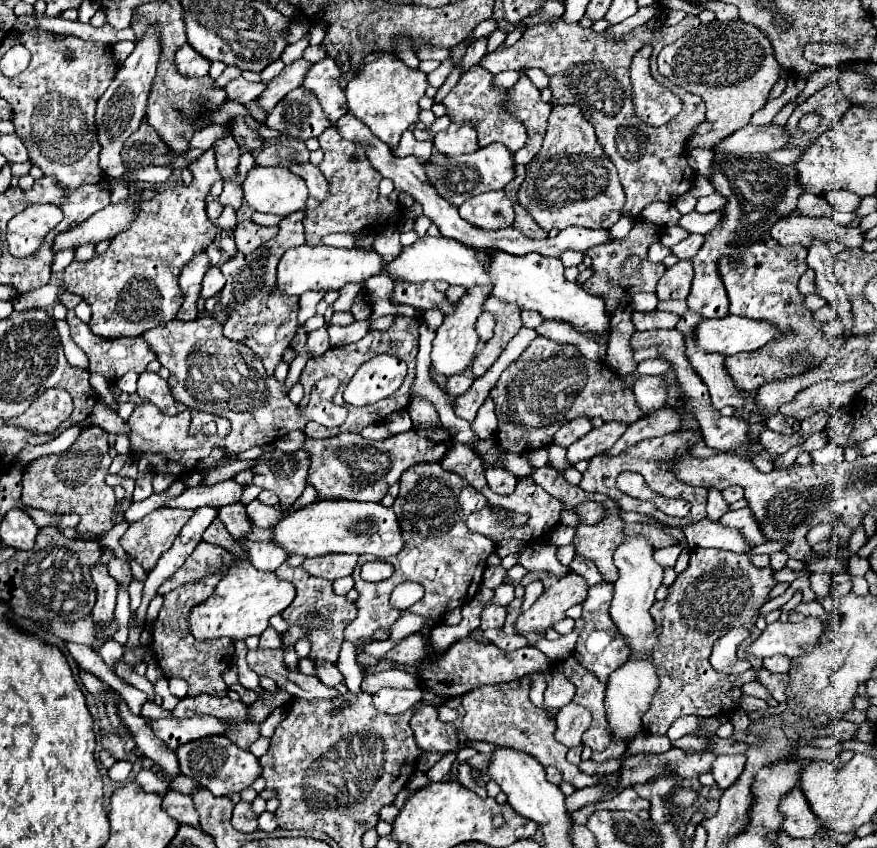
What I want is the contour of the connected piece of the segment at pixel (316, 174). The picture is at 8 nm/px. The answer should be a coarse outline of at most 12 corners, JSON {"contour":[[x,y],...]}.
{"contour":[[312,163],[296,165],[318,203],[330,197],[330,187],[320,169]]}

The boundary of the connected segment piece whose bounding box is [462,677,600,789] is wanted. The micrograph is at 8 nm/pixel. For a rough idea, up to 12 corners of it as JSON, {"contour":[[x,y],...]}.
{"contour":[[528,677],[462,695],[464,735],[526,751],[576,789],[556,721],[530,703]]}

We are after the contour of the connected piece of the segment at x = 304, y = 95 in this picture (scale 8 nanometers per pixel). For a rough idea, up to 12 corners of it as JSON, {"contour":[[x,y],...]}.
{"contour":[[296,87],[266,125],[296,139],[332,123],[312,91]]}

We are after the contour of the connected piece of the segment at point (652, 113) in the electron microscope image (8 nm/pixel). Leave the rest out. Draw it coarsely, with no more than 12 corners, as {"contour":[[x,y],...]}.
{"contour":[[652,46],[632,59],[634,113],[660,127],[682,111],[682,101],[650,75]]}

